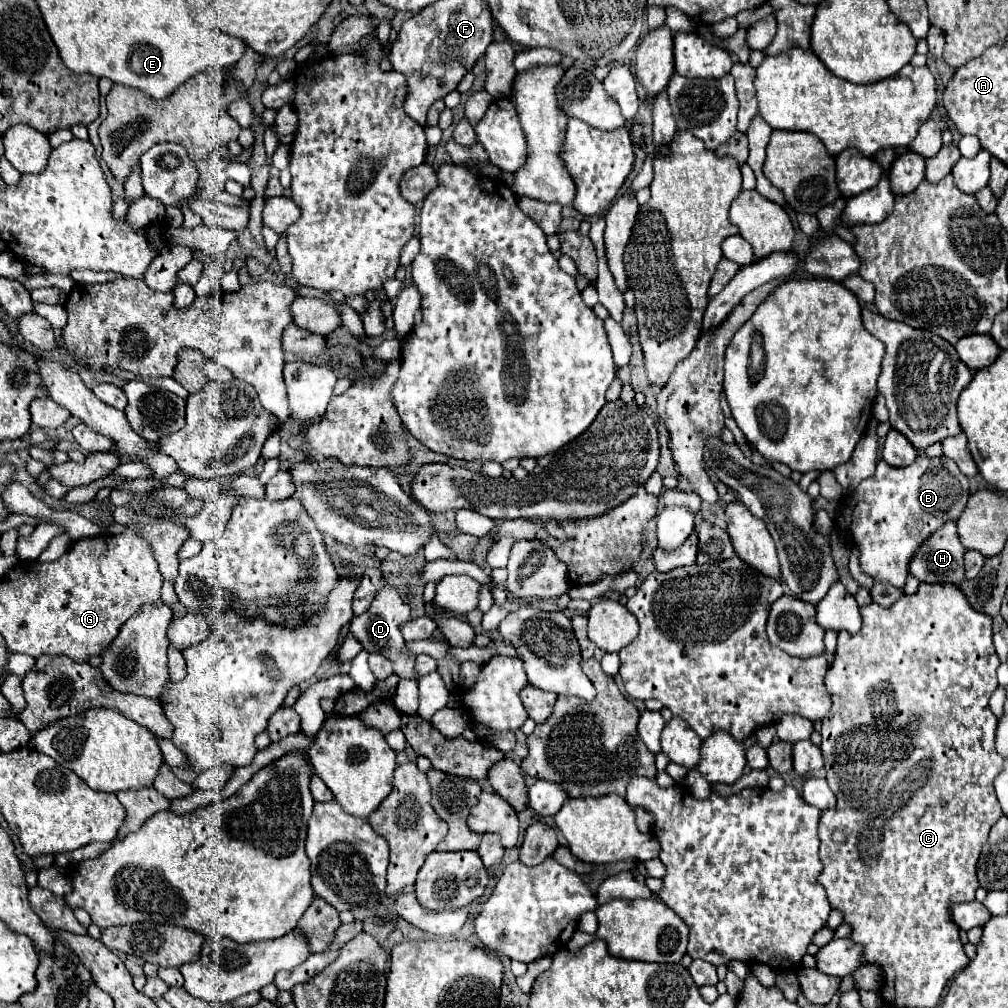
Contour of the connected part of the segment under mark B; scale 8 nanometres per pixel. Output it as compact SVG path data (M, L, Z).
M919 453L909 467L891 467L883 459L873 477L859 483L839 525L853 537L861 551L861 569L875 581L903 587L909 559L923 541L947 521L957 521L969 499L969 479L947 457L931 459Z

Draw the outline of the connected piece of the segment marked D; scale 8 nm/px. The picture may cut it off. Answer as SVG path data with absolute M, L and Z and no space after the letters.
M385 585L373 599L371 609L365 611L359 617L353 617L351 621L351 633L357 637L363 645L365 651L375 651L381 653L383 657L389 657L393 661L393 673L399 675L401 679L415 679L419 681L419 675L415 671L415 659L407 655L405 651L405 639L401 637L401 623L409 621L409 605L403 603L399 593L395 591L393 585Z

